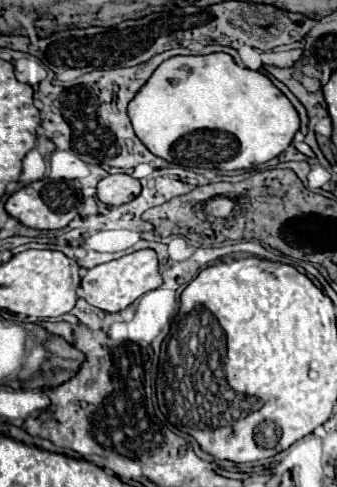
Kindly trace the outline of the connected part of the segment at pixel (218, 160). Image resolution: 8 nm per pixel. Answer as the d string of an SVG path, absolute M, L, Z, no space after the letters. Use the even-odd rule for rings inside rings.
M211 53L211 55L185 55L185 57L173 57L167 59L165 63L161 63L161 67L157 67L157 71L151 75L151 79L145 83L145 87L141 87L141 91L135 95L135 99L129 103L129 117L135 129L135 135L141 139L141 143L157 157L163 157L169 163L177 163L181 167L187 169L195 169L195 167L207 167L207 169L217 169L217 171L233 171L233 169L249 169L255 165L261 165L273 157L277 157L279 153L283 153L291 141L293 135L299 129L299 115L295 111L295 107L291 105L291 101L259 71L251 71L245 69L241 65L237 65L231 55L227 53Z

